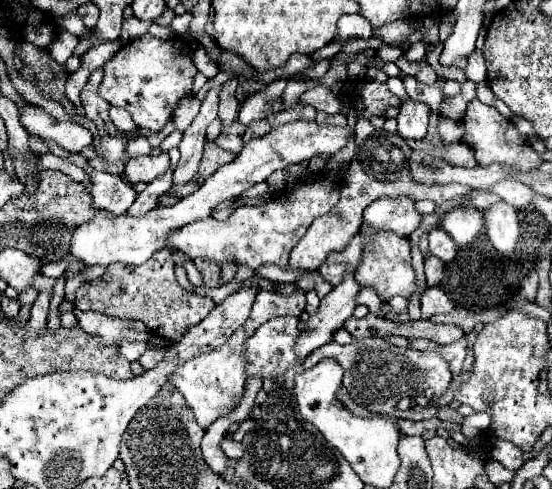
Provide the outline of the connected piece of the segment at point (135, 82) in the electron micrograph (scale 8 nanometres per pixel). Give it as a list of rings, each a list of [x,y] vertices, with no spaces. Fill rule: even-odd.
[[[150,34],[128,42],[120,52],[104,64],[104,80],[100,84],[100,96],[110,106],[126,108],[138,128],[158,132],[176,110],[184,96],[192,94],[196,66],[190,56],[190,48],[180,38],[158,40]]]

